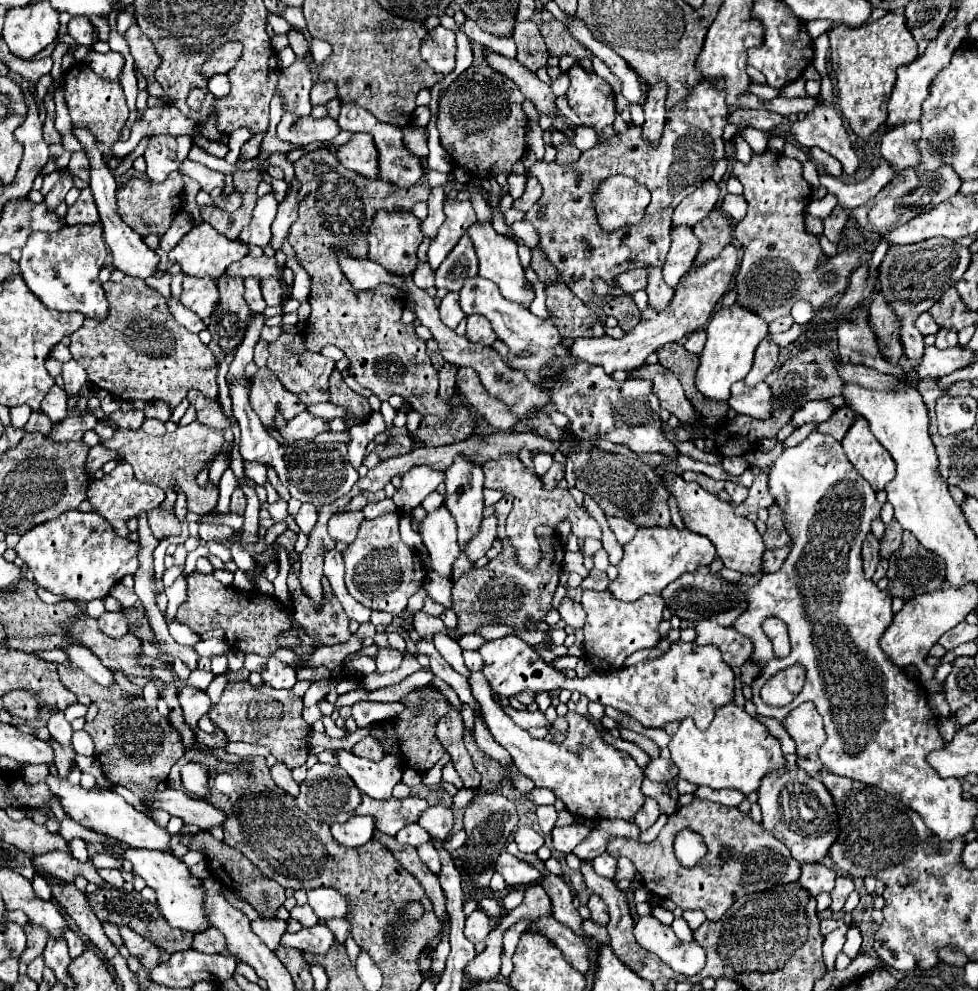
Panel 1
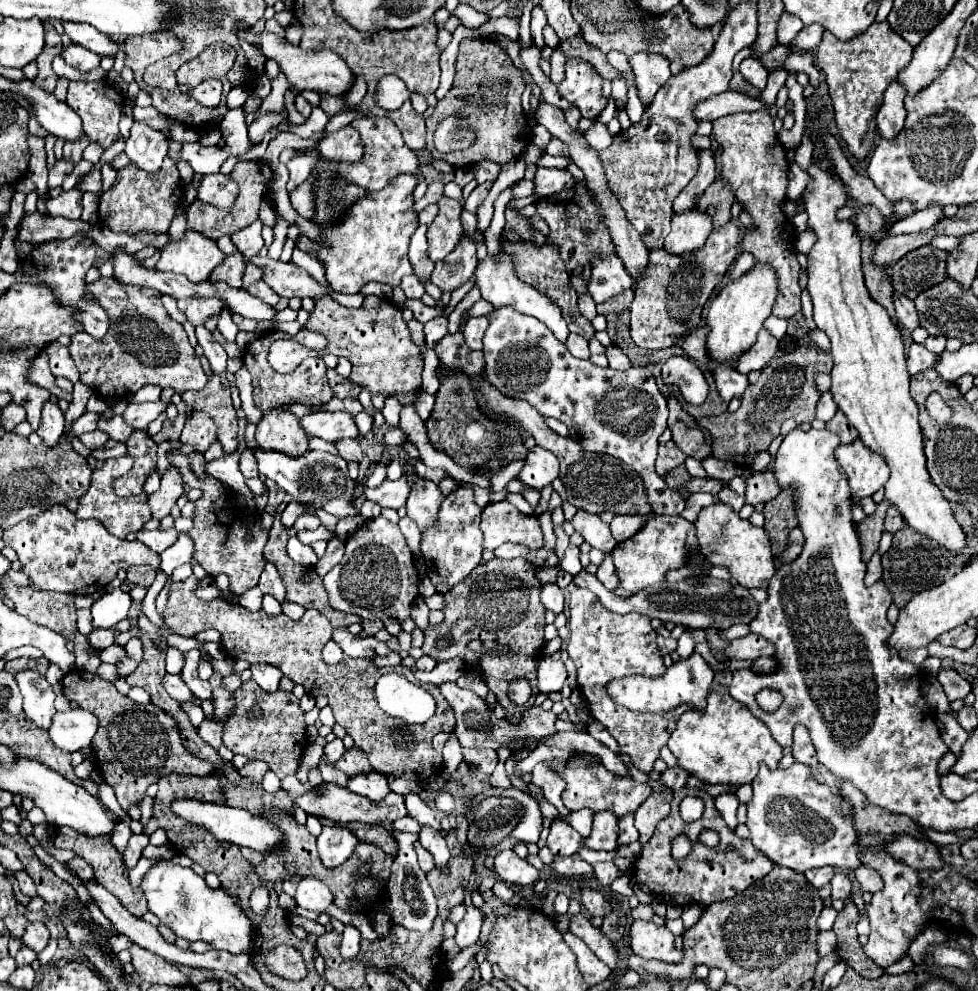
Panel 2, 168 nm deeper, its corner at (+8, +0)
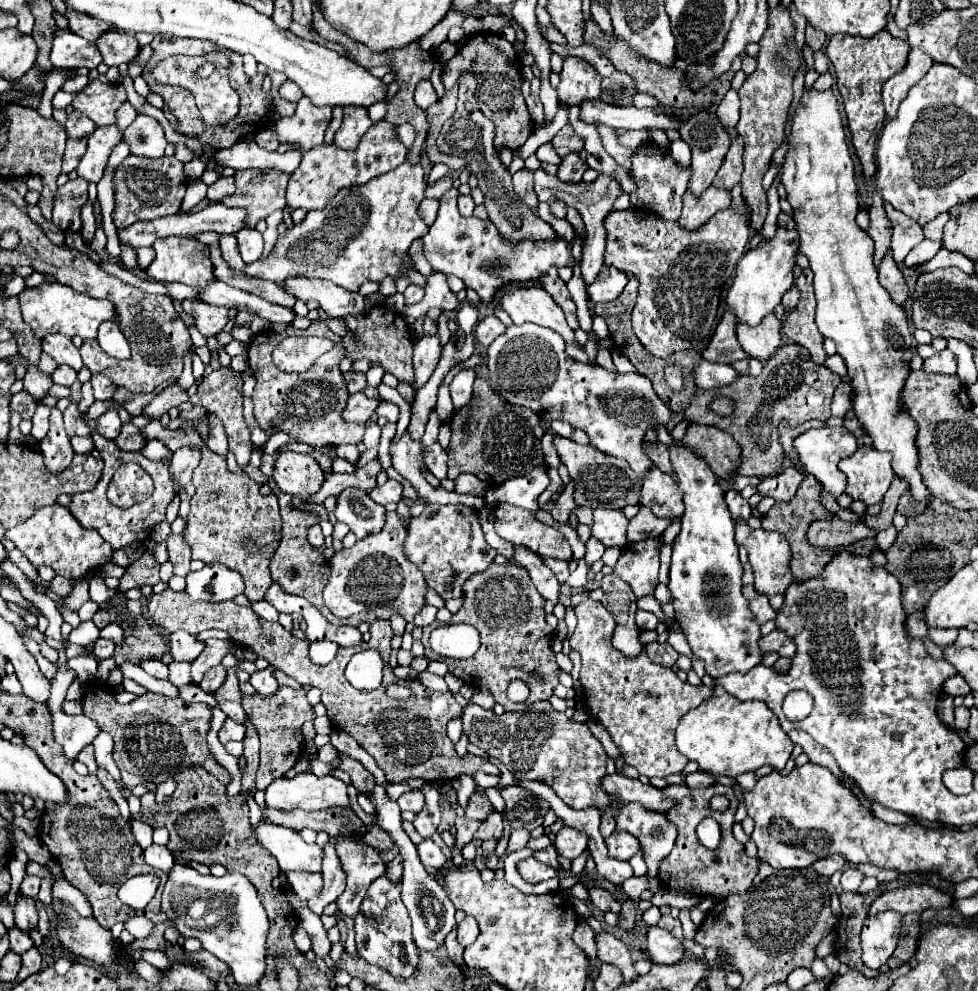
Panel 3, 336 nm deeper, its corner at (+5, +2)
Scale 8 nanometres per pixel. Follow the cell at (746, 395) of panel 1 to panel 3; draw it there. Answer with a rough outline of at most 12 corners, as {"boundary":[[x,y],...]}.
{"boundary":[[702,360],[696,384],[702,390],[730,386],[740,378],[732,366]]}

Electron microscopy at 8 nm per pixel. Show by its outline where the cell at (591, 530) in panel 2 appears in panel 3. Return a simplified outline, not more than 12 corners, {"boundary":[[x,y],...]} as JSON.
{"boundary":[[594,510],[592,536],[606,548],[626,544],[622,510]]}

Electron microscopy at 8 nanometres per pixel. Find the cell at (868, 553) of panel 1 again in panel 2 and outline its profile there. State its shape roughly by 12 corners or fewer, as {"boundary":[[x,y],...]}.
{"boundary":[[889,502],[859,522],[863,562],[877,552]]}

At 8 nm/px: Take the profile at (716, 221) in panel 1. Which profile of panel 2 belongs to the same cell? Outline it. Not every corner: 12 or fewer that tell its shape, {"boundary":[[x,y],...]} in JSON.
{"boundary":[[723,176],[705,190],[697,208],[715,208],[713,228],[731,220],[735,194]]}

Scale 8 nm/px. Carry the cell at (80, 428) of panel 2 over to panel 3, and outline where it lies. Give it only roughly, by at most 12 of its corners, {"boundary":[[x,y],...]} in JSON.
{"boundary":[[116,410],[96,418],[96,432],[108,440],[118,436],[122,420]]}

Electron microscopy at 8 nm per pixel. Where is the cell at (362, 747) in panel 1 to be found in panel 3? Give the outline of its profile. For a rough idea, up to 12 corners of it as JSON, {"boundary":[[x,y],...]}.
{"boundary":[[346,756],[338,768],[358,792],[370,794],[376,780],[358,760]]}

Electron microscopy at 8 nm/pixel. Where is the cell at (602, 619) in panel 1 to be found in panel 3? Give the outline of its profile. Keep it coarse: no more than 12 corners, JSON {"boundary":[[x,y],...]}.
{"boundary":[[584,598],[568,642],[590,716],[648,778],[688,760],[674,730],[712,688],[682,682]]}

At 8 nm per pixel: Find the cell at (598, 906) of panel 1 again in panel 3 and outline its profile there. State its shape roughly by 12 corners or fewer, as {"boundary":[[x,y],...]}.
{"boundary":[[590,888],[600,912],[620,912],[620,902],[604,888]]}

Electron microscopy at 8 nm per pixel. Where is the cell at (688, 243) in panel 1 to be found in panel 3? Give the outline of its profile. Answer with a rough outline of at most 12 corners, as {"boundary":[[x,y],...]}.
{"boundary":[[708,188],[686,192],[678,224],[700,230],[718,210],[730,206],[730,192]]}

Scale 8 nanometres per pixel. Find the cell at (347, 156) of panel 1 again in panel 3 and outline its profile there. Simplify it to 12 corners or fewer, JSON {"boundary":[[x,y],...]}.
{"boundary":[[344,108],[334,146],[356,150],[370,128],[366,108]]}

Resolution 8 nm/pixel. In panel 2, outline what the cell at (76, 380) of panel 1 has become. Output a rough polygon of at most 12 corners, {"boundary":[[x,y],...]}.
{"boundary":[[65,346],[43,348],[53,376],[79,380],[75,362]]}

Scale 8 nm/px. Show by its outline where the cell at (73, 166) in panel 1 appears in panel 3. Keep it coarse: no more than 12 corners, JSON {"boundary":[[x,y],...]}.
{"boundary":[[88,116],[66,122],[68,138],[86,138],[96,130]]}

